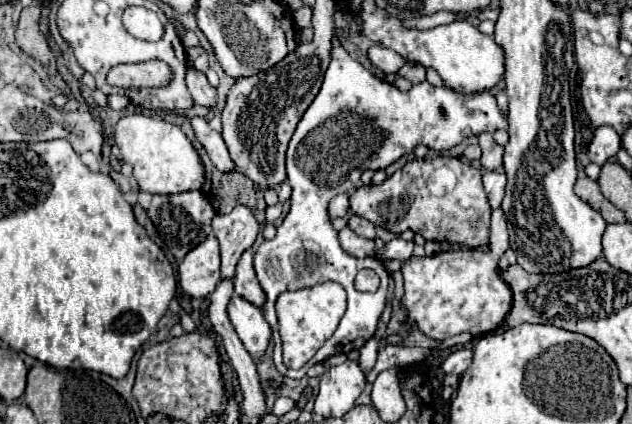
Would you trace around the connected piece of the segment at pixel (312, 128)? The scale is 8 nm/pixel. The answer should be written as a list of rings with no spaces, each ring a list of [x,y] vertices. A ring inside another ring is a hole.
[[[335,43],[331,47],[331,63],[325,71],[325,79],[323,85],[317,93],[317,97],[313,99],[313,103],[307,107],[307,111],[303,113],[291,141],[289,141],[289,149],[287,149],[287,181],[291,183],[291,209],[287,213],[287,217],[283,219],[283,223],[277,227],[277,235],[271,241],[263,241],[255,253],[255,271],[257,271],[257,279],[265,291],[265,305],[263,305],[263,313],[265,319],[271,325],[271,339],[275,343],[275,365],[277,371],[285,377],[291,379],[301,379],[305,377],[307,369],[315,363],[325,361],[327,357],[335,355],[335,353],[349,353],[353,349],[361,349],[375,333],[379,317],[385,309],[385,297],[387,297],[387,281],[389,281],[389,273],[385,271],[385,267],[375,259],[375,257],[353,257],[347,251],[341,249],[339,239],[337,239],[337,231],[333,229],[329,215],[327,215],[327,205],[329,201],[339,195],[339,193],[351,193],[357,185],[359,185],[359,177],[363,171],[367,169],[377,169],[383,165],[389,167],[391,163],[395,163],[399,157],[403,157],[405,153],[411,153],[419,143],[427,145],[433,151],[447,151],[453,149],[455,145],[459,145],[463,139],[467,139],[469,135],[479,135],[479,133],[493,133],[497,129],[507,129],[507,119],[501,115],[495,97],[489,91],[483,93],[473,93],[473,95],[459,95],[453,89],[441,85],[441,87],[433,87],[427,81],[421,81],[417,85],[413,85],[409,91],[399,91],[393,83],[381,81],[379,77],[375,77],[373,73],[369,73],[359,61],[351,59],[349,53]],[[361,269],[375,269],[375,273],[381,277],[381,287],[375,293],[359,293],[353,287],[355,275]],[[321,281],[337,281],[345,287],[347,291],[347,311],[337,327],[337,331],[331,335],[331,339],[325,341],[325,345],[315,353],[315,357],[305,363],[301,369],[287,369],[283,365],[281,359],[281,343],[279,343],[279,331],[275,327],[277,315],[275,315],[275,299],[279,293],[283,291],[295,291],[295,289],[303,289],[303,287],[311,287],[315,283]]]

